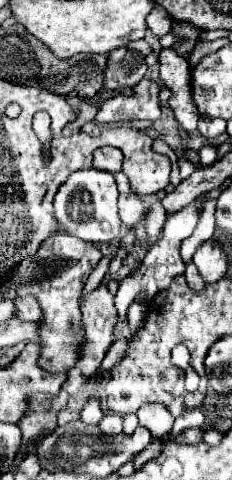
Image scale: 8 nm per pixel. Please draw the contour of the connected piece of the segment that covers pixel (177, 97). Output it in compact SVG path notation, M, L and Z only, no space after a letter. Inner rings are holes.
M163 49L159 55L159 63L161 63L159 79L165 87L171 89L169 107L173 109L175 119L181 123L185 131L195 131L199 121L199 111L195 109L195 103L191 97L189 63L173 49Z

